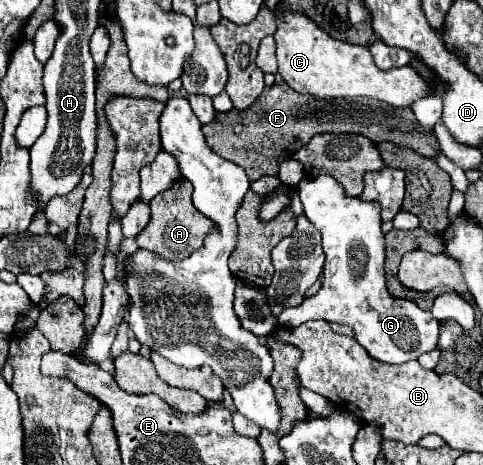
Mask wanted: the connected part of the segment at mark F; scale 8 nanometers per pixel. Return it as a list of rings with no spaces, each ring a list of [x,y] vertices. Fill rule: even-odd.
[[[286,83],[264,87],[262,95],[246,111],[232,109],[228,113],[218,113],[210,125],[202,127],[202,131],[208,145],[220,157],[240,165],[250,181],[272,173],[278,175],[278,159],[294,155],[294,151],[304,147],[318,133],[360,133],[372,143],[392,141],[400,147],[410,147],[424,157],[436,159],[440,155],[436,135],[426,135],[426,131],[418,127],[418,121],[410,109],[396,109],[376,99],[310,99],[308,95],[290,91]]]

